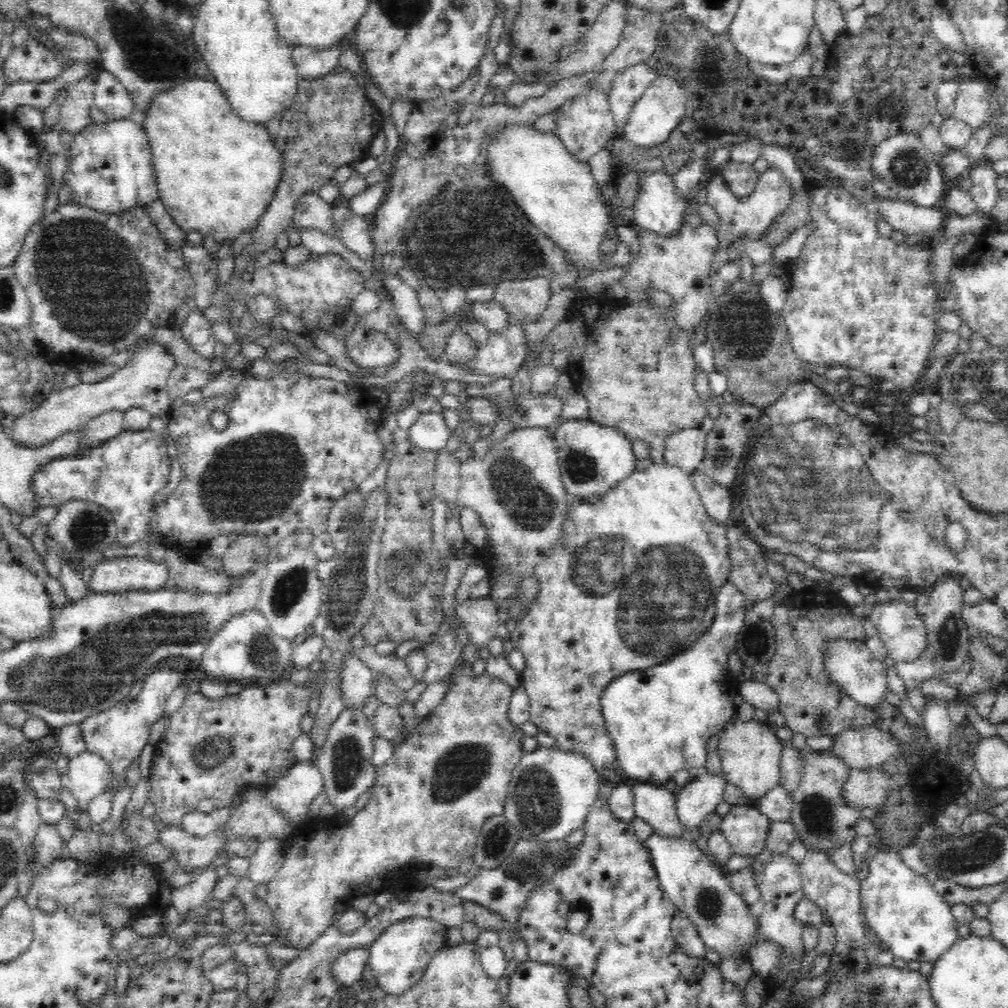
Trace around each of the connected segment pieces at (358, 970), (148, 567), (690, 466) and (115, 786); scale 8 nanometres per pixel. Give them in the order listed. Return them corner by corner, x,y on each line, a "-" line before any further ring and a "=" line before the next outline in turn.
346,949
333,958
330,974
337,983
350,987
361,976
368,957
366,949
=
111,557
93,567
90,580
86,584
92,596
126,596
148,594
160,589
164,582
164,563
157,565
145,557
=
701,428
677,432
666,441
664,462
677,465
690,474
703,471
706,447
707,434
=
86,749
78,756
75,756
69,762
65,780
69,783
69,790
72,792
73,797
76,798
76,802
78,802
78,810
80,810
77,811
78,814
84,812
84,810
88,811
94,798
98,798
102,794
108,794
108,792
116,794
116,792
120,792
126,786
137,786
137,784
144,782
142,779
132,782
128,778
127,770
128,766
124,766
124,768
115,772
112,760
108,760
100,754
89,752

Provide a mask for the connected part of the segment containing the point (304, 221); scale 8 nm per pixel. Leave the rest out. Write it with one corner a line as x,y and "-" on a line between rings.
308,192
308,193
305,193
304,195
299,196
294,201
292,221
298,227
301,226
302,228
305,228
305,229
314,229
326,237
330,237
330,238
340,238
341,237
342,243
347,246
347,244
345,244
345,242
343,242
343,236
341,236
341,230
338,227
338,220
335,219
335,214
336,214
336,211
334,209
333,203
326,202
323,199
321,199
318,196
317,192

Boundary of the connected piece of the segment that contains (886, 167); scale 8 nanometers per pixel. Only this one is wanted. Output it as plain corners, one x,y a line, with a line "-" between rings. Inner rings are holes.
914,132
895,133
874,143
870,156
872,171
871,187
884,196
917,202
920,206
933,207
944,197
945,189
942,175
938,169
935,153
930,152
926,145

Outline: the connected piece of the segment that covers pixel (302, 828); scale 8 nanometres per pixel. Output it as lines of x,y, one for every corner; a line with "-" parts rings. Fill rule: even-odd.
467,670
457,678
454,688
446,694
442,702
425,716
425,721
419,722
420,727
415,728
409,737
403,739
399,748
391,754
388,762
376,771
374,778
375,787
372,790
369,801
352,818
345,818
340,816
339,813
335,815
321,813
315,819
311,818
310,820
305,820
302,824
297,823
293,825
293,829
290,829
280,841
285,854
284,866
276,874
274,880
271,880
267,884
267,894
264,898
272,909
276,920
281,924
284,935
288,937
288,946
304,949
316,940
318,936
324,934
332,922
332,906
335,905
334,902
338,898
342,898
346,894
354,894
354,892
372,893
374,884
368,884
368,882
374,882
374,880
382,880
384,882
384,880
390,878
396,872
404,870
406,867
416,867
416,865
423,863
429,865
435,863
442,868
458,868
462,856
471,856
473,854
476,834
480,830
484,818
490,816
490,814
502,813
506,784
508,784
512,769
522,753
520,742
524,736
522,736
522,732
520,732
518,726
508,719
507,714
507,707
512,691
513,688
508,683
500,685
495,681
489,680
486,675
474,676
472,670

